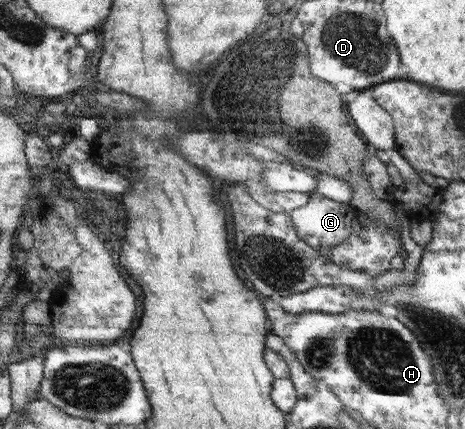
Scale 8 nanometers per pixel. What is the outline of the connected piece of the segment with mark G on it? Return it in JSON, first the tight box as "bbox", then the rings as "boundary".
{"bbox":[291,192,360,255],"boundary":[[[315,192],[311,195],[310,203],[294,210],[291,217],[298,235],[319,253],[327,255],[334,246],[345,242],[351,236],[354,222],[359,215],[360,212],[351,203],[339,202]]]}

